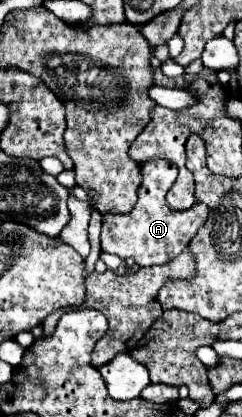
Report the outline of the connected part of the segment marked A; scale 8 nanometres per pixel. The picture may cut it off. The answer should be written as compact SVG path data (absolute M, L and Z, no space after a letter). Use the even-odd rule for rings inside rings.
M152 158L144 162L140 170L144 182L140 186L138 204L132 208L132 212L122 216L106 214L102 218L102 250L120 258L133 258L141 267L163 265L178 256L182 248L192 240L192 236L208 216L208 206L196 202L184 212L168 208L165 195L177 178L178 169L167 160Z

